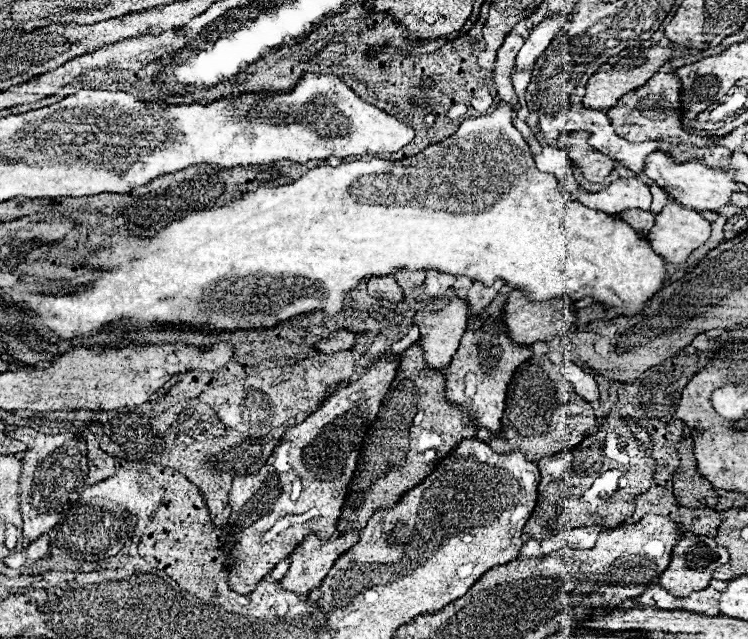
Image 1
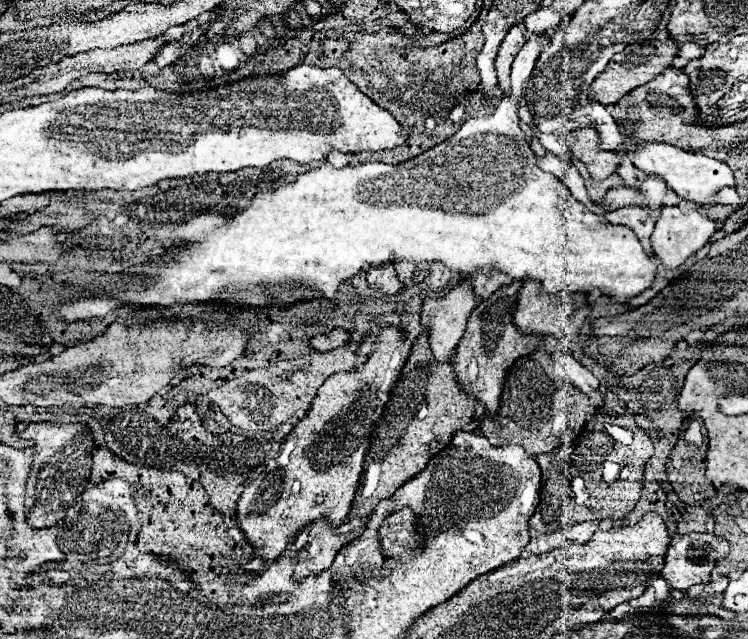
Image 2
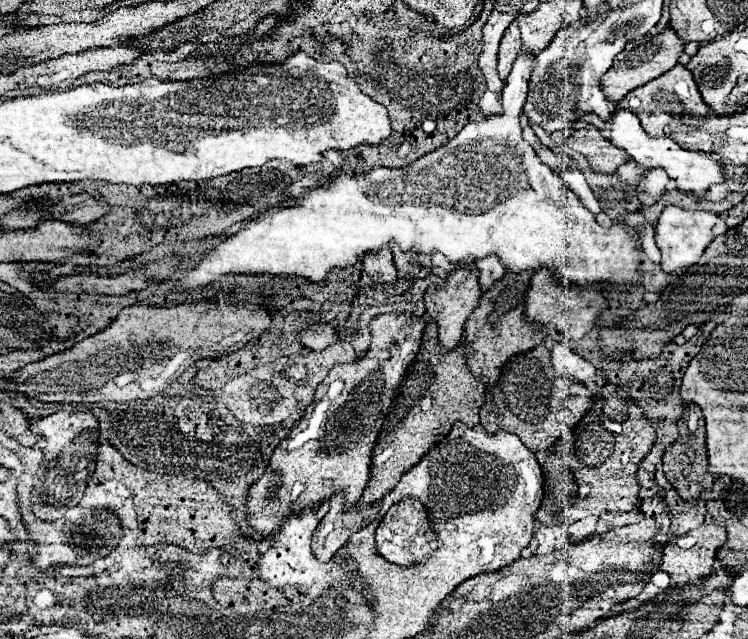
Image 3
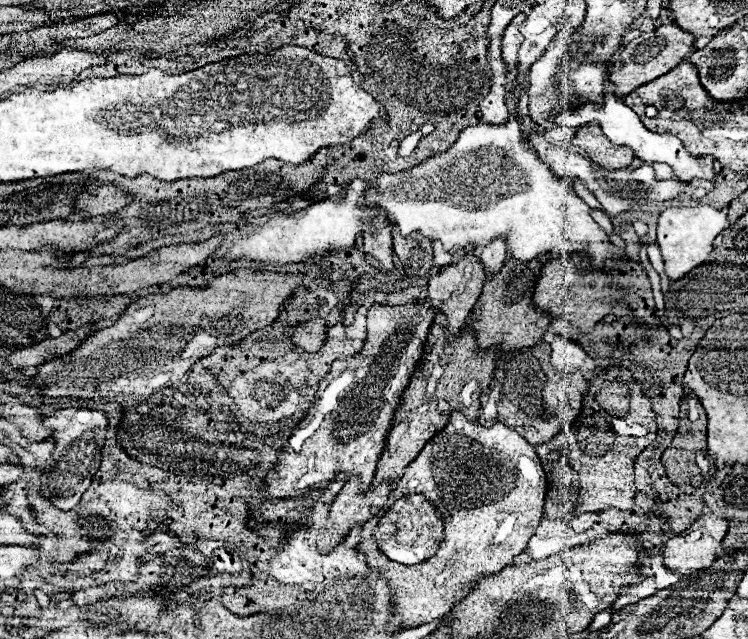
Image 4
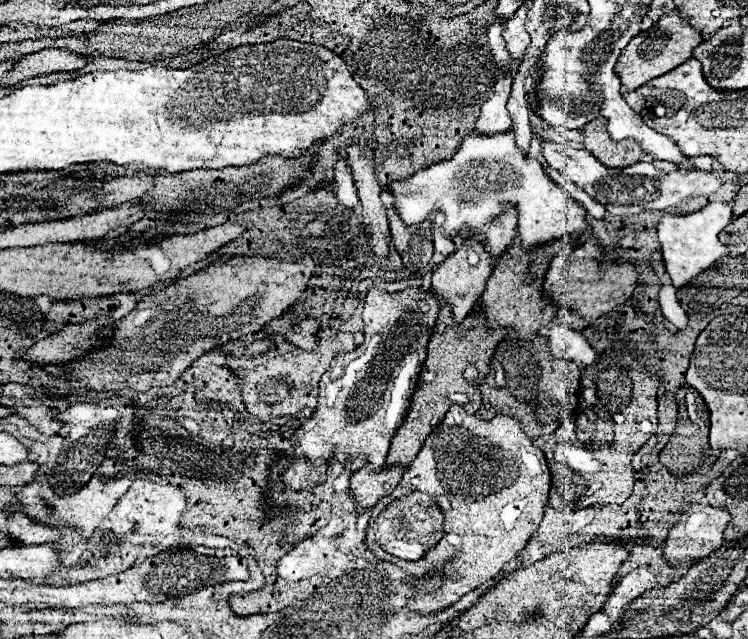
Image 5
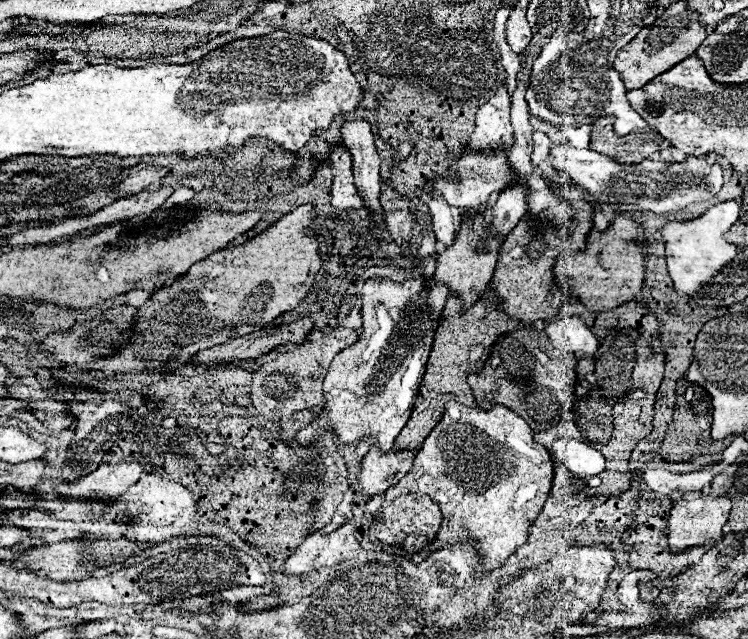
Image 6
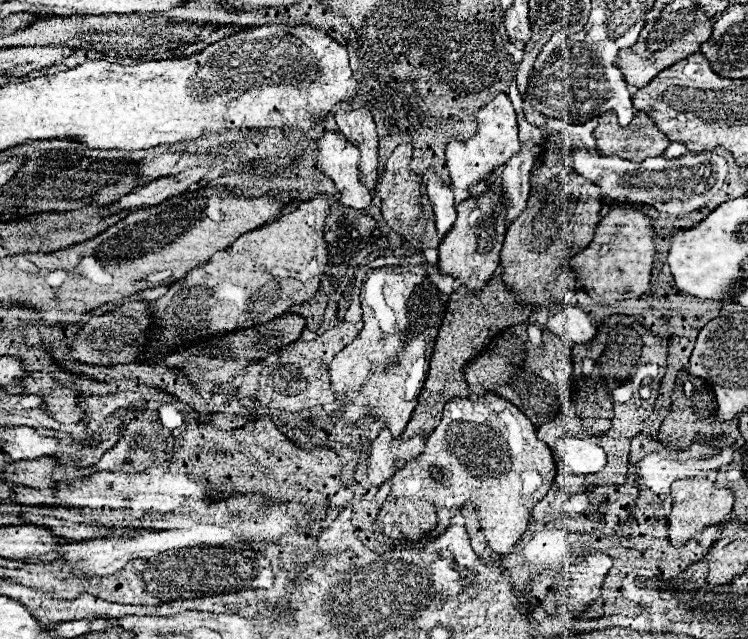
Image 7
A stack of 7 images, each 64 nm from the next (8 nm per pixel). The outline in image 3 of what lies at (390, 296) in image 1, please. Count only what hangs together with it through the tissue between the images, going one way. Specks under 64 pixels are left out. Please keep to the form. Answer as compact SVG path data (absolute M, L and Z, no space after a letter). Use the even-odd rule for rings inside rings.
M382 246L380 250L368 252L362 262L364 262L366 272L374 278L374 282L392 284L396 280L396 268L394 268L392 252L388 246Z

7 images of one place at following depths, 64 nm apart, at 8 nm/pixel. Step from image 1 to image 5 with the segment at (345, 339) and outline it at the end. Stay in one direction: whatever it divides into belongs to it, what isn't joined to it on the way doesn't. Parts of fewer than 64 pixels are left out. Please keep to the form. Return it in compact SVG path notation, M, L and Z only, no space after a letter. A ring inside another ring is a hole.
M312 318L302 320L300 324L296 324L290 332L284 334L284 338L292 344L296 344L302 350L312 350L316 344L316 334L318 334L318 322Z

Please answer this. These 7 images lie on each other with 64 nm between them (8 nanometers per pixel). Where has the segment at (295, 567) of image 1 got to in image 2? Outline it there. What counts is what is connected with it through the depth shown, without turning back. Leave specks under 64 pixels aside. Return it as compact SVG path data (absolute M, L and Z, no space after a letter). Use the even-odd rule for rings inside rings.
M328 518L318 520L310 526L310 536L308 536L308 544L302 550L302 566L304 568L296 568L296 578L304 578L312 572L322 572L326 570L332 562L334 556L338 554L338 550L342 546L346 546L346 542L358 538L358 534L362 534L364 526L366 526L366 518L352 518L348 522L342 522L340 526L332 526Z

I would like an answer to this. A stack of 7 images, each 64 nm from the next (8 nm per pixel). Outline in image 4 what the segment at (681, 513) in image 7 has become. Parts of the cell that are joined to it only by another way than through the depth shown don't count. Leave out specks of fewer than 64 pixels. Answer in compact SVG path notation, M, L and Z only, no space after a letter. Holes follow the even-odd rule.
M712 512L694 520L694 524L672 536L664 544L664 564L672 572L690 576L710 566L716 554L722 550L722 540L728 532L728 520L716 518Z

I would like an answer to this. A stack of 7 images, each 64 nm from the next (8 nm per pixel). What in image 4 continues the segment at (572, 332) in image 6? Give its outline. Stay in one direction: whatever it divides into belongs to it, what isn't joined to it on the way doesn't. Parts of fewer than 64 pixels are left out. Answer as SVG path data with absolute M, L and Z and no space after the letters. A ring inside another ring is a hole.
M556 332L550 346L552 346L552 358L550 360L560 370L592 372L596 368L596 362L586 354L586 350L566 334Z

